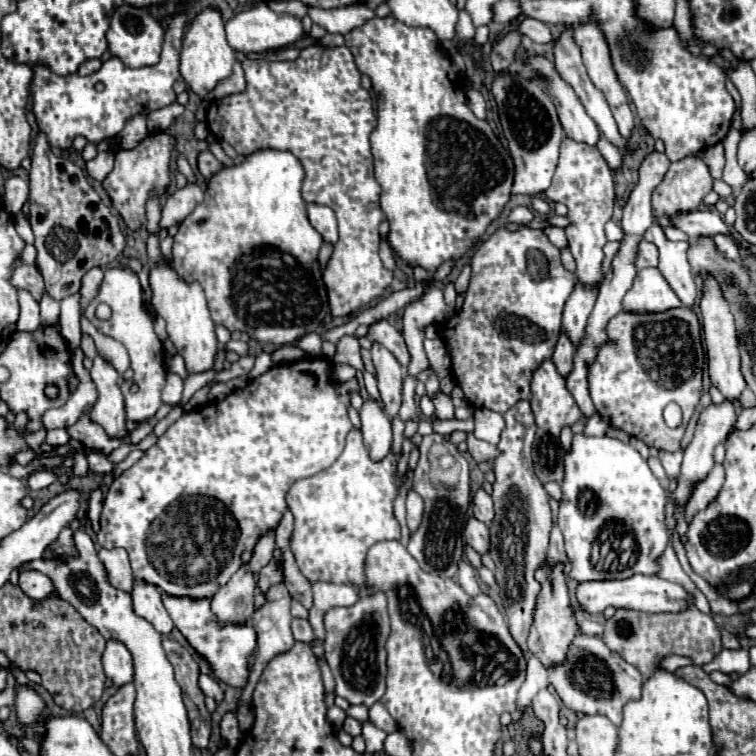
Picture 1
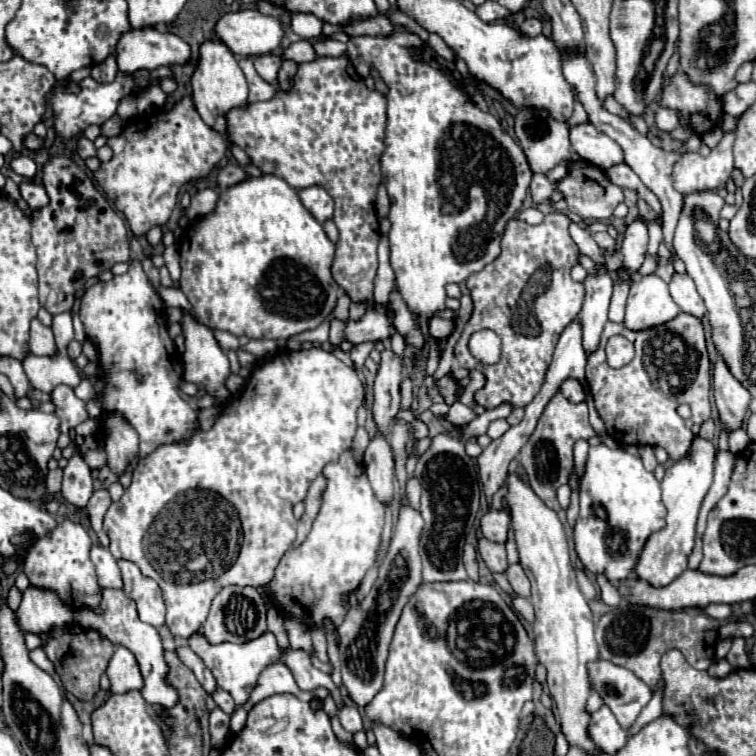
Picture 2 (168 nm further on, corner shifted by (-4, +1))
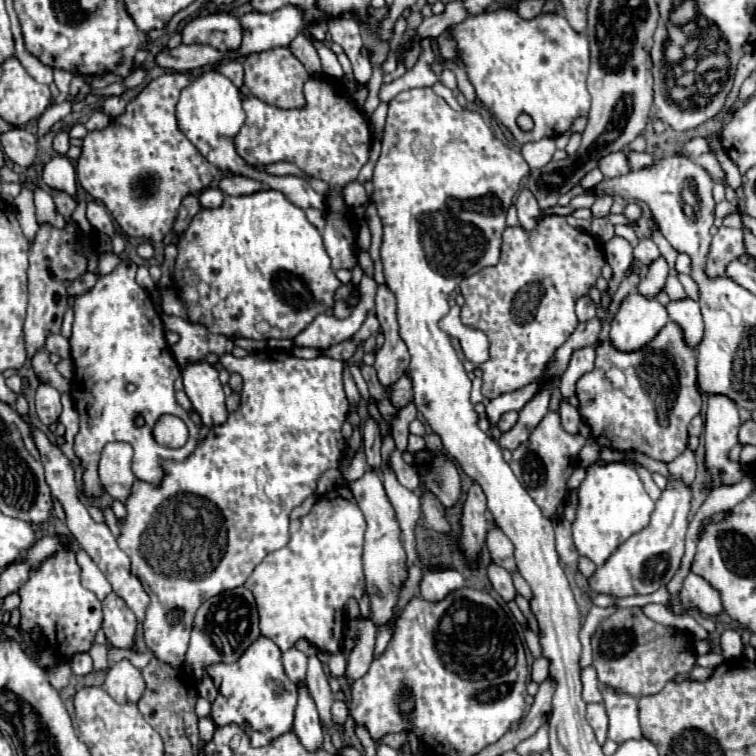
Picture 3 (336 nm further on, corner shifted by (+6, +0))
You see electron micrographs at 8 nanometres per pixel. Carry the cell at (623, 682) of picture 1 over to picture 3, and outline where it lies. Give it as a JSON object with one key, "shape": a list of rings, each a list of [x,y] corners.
{"shape":[[[600,683],[600,691],[610,719],[608,739],[616,743],[624,743],[628,739],[642,737],[640,723],[638,723],[638,699],[628,693],[618,693],[602,683]]]}

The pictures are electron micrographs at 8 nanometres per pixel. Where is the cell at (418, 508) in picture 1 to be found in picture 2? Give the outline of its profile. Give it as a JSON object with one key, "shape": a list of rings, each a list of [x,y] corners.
{"shape":[[[410,478],[408,480],[408,486],[406,486],[406,492],[408,492],[408,498],[410,498],[410,504],[414,508],[420,506],[420,484],[416,478]]]}

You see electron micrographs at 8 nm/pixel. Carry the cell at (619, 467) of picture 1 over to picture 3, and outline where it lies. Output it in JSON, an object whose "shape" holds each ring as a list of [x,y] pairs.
{"shape":[[[592,463],[586,467],[586,477],[578,487],[578,507],[572,523],[574,549],[600,567],[630,535],[642,531],[650,523],[652,511],[654,501],[648,497],[638,473],[630,465]]]}

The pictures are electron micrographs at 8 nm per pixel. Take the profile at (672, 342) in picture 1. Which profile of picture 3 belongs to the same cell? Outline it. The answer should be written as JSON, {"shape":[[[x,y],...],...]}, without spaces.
{"shape":[[[668,321],[660,333],[638,351],[620,351],[610,341],[598,341],[596,365],[592,371],[582,375],[576,383],[576,395],[580,399],[580,413],[590,425],[592,437],[602,445],[616,451],[640,451],[658,461],[676,459],[688,445],[688,423],[700,415],[702,397],[698,391],[696,373],[696,349],[684,341],[684,333],[678,323]]]}

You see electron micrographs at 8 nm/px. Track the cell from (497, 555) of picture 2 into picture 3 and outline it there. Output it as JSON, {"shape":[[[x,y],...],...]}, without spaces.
{"shape":[[[490,563],[490,565],[488,565],[488,579],[490,579],[494,591],[496,591],[504,601],[514,599],[516,589],[514,589],[514,585],[512,585],[510,573],[508,573],[504,567],[500,567],[500,565],[496,565],[496,563]]]}

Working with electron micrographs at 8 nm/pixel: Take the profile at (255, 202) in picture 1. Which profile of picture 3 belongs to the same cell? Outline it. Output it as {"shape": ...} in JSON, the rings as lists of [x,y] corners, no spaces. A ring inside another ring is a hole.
{"shape":[[[262,189],[252,195],[226,195],[224,203],[216,209],[202,209],[180,235],[178,257],[174,265],[174,289],[180,295],[188,321],[200,323],[212,333],[226,335],[230,339],[294,339],[304,331],[316,315],[324,313],[334,305],[334,293],[340,287],[336,279],[330,257],[324,249],[322,235],[306,219],[304,211],[290,203],[276,189]],[[206,283],[210,287],[208,295],[198,293],[198,285]],[[266,321],[270,325],[268,333],[258,331],[258,323]]]}

